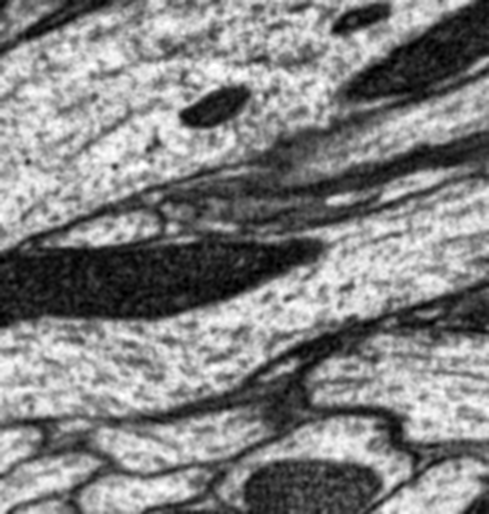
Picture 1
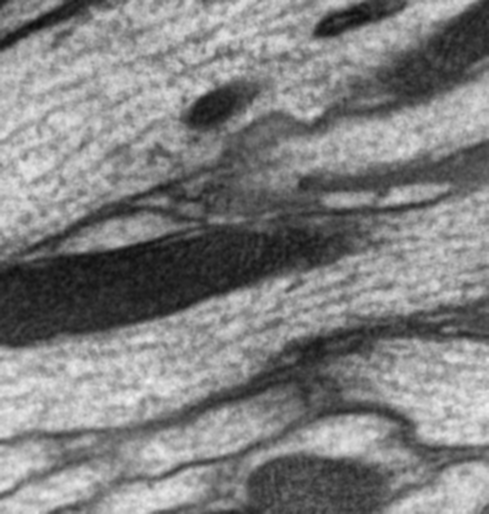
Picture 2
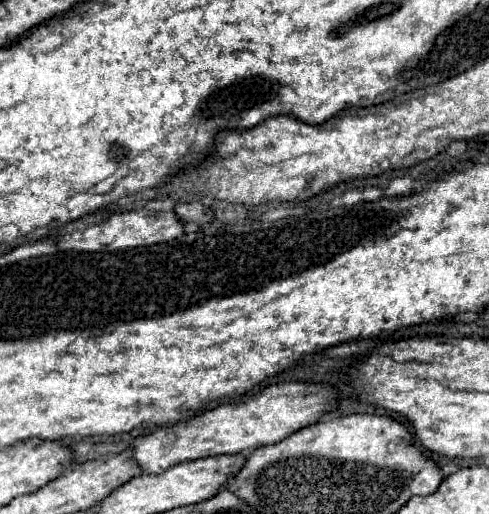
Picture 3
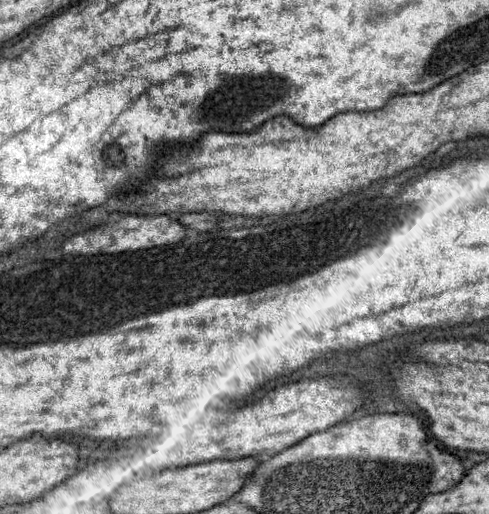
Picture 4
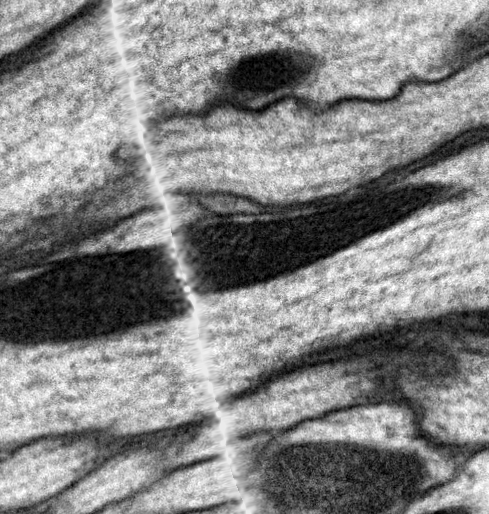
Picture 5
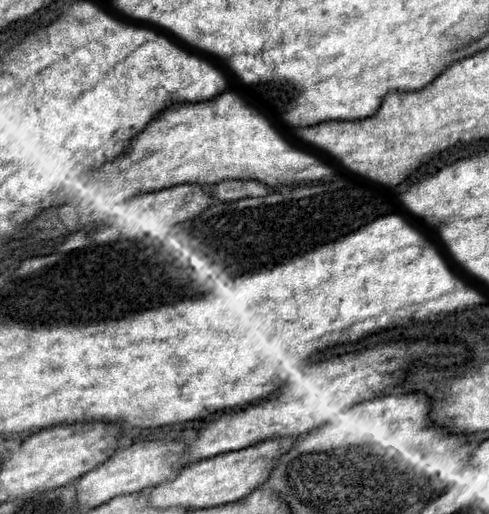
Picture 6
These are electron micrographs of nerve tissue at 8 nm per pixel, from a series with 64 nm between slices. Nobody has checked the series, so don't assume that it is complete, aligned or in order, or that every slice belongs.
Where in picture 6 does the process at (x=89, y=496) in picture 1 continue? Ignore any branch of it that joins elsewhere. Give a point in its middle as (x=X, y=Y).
(x=233, y=476)

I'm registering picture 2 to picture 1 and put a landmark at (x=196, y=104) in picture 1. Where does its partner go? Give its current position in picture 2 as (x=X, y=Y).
(x=189, y=107)

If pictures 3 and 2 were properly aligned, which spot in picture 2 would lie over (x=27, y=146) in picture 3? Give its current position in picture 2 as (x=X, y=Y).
(x=21, y=148)

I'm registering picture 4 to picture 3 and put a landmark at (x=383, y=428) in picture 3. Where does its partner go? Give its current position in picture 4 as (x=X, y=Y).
(x=392, y=428)

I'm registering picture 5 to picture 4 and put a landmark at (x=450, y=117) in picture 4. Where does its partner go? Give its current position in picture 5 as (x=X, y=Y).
(x=466, y=107)

